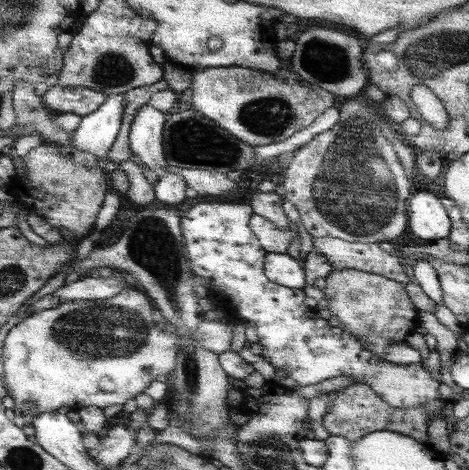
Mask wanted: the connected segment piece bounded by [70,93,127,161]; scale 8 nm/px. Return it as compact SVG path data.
M124 93L108 95L98 110L82 117L80 125L71 134L70 146L74 151L90 152L100 161L106 158L120 131L126 103Z

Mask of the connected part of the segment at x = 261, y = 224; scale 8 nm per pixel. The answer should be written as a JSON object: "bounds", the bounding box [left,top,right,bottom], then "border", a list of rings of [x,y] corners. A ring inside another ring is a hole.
{"bounds":[249,213,296,254],"border":[[[253,213],[249,227],[259,240],[260,246],[268,253],[285,254],[292,252],[296,231],[286,227],[281,229],[267,218]]]}

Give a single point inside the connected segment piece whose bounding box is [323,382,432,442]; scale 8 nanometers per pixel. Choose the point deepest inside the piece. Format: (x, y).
(357, 411)

